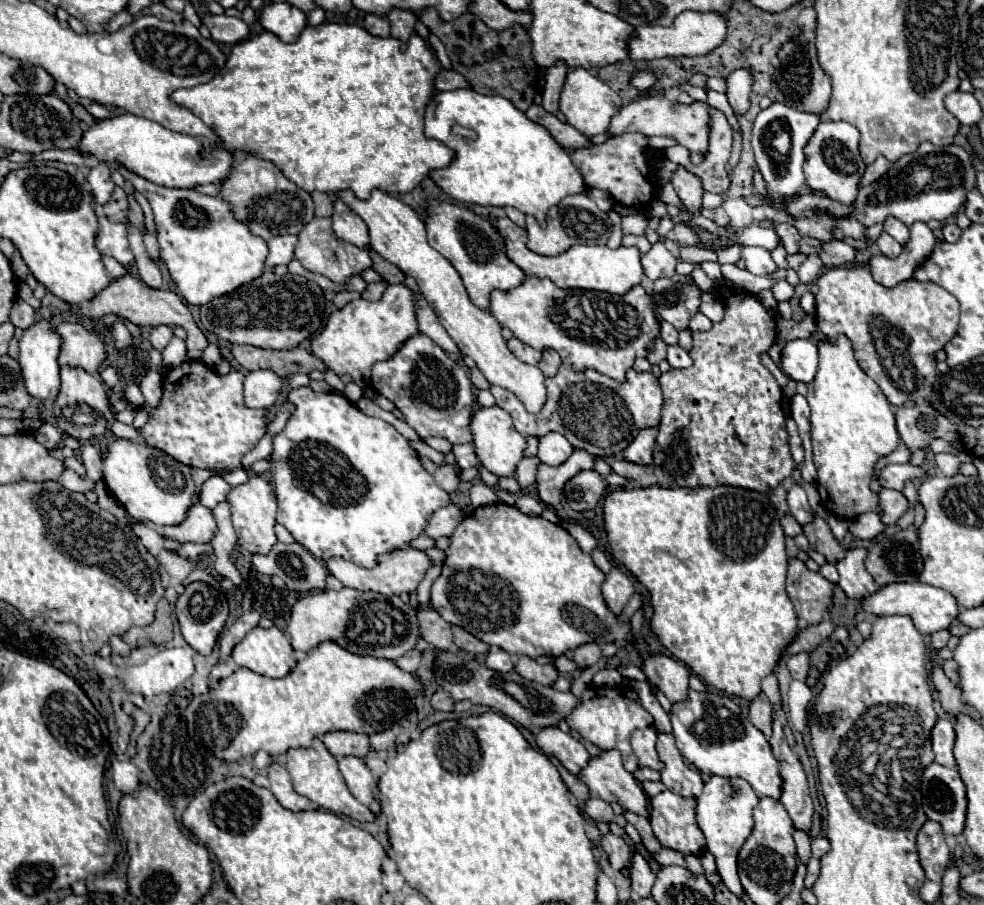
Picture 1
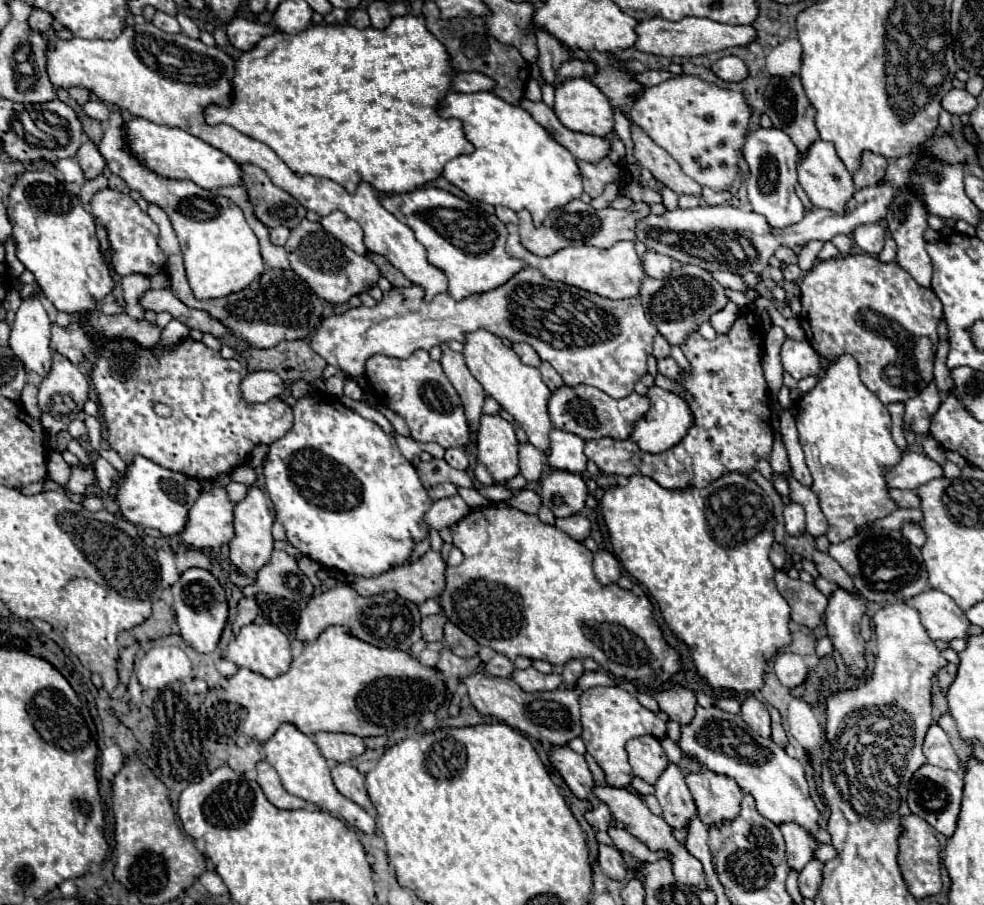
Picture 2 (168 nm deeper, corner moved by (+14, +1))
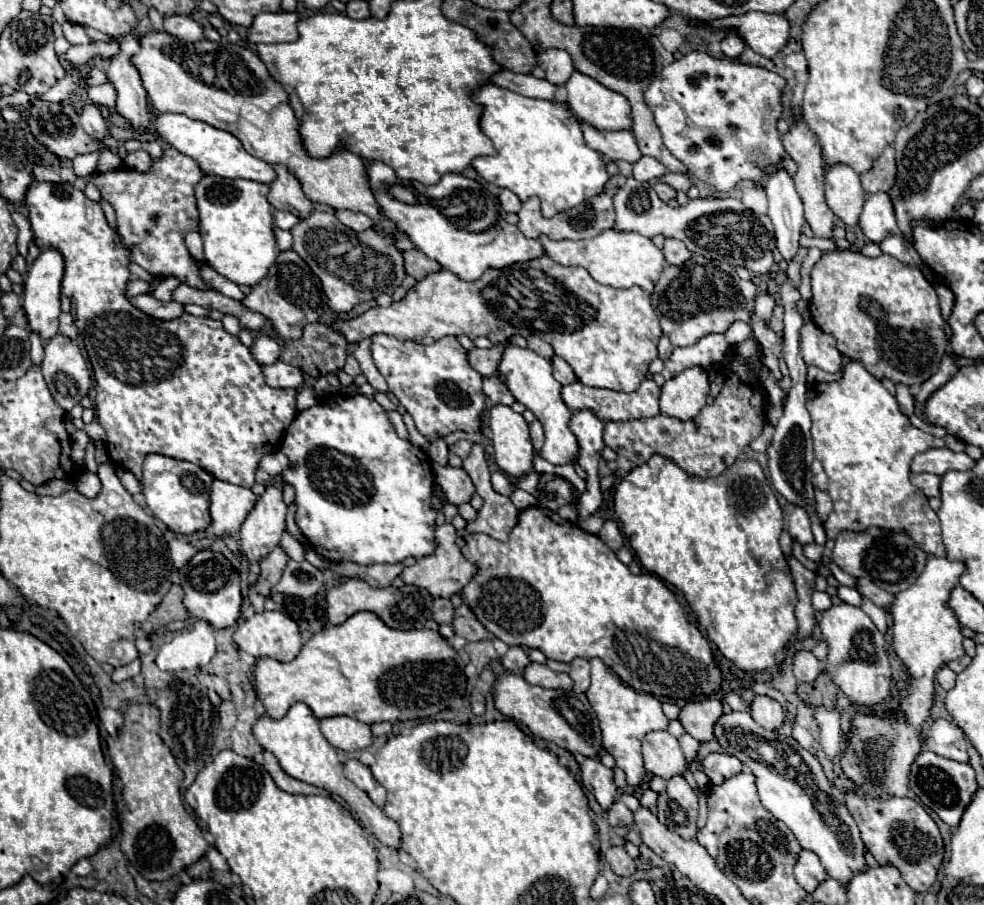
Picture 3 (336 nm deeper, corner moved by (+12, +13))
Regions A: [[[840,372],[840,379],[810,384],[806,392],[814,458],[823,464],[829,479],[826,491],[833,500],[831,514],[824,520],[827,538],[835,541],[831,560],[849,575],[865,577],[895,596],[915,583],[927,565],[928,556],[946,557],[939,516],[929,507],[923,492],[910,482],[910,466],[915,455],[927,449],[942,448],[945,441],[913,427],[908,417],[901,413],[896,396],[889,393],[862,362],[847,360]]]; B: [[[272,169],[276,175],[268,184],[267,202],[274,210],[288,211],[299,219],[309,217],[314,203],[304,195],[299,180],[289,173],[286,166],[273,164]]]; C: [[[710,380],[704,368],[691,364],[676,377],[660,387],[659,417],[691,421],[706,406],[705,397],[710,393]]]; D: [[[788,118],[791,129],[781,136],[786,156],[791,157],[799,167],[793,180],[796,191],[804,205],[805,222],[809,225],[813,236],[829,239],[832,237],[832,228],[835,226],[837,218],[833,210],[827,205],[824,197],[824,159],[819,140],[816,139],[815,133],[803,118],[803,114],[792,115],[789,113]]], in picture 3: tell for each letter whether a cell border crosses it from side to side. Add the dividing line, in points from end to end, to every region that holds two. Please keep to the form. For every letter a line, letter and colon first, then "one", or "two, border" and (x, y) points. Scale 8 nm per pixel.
A: two, border (833, 539), (845, 529), (858, 531), (870, 525), (883, 529), (903, 529), (928, 555)
B: one
C: one
D: one

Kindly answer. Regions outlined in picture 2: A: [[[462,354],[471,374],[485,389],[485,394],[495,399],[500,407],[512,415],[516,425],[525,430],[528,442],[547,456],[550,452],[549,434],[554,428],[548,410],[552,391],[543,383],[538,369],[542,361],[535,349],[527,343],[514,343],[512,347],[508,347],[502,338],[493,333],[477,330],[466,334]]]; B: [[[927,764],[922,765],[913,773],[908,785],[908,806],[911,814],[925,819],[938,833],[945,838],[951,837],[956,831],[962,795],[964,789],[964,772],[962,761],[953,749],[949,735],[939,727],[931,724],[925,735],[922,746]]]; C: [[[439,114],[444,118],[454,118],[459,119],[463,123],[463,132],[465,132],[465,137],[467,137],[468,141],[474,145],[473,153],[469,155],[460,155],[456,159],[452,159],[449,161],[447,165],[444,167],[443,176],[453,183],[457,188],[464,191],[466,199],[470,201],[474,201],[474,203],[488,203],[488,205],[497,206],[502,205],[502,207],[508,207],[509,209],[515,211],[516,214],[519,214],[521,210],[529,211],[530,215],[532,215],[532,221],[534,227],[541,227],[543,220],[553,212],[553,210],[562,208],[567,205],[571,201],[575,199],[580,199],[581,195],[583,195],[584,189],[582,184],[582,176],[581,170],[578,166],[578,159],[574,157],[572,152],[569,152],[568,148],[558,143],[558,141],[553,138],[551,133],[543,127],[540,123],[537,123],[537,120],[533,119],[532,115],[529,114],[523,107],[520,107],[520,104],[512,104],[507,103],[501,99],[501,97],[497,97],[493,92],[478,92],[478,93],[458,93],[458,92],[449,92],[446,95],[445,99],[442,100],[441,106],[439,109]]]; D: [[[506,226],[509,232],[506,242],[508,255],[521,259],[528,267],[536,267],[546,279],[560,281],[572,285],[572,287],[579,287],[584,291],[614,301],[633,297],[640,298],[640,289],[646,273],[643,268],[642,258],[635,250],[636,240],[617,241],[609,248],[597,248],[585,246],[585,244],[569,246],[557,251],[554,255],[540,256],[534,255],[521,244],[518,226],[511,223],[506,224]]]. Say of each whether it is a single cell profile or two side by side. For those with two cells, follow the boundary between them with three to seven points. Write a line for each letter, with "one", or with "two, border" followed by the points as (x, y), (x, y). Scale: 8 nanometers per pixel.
A: two, border (512, 347), (512, 350), (524, 364), (537, 368)
B: two, border (927, 764), (930, 763), (955, 771), (961, 770)
C: one
D: one

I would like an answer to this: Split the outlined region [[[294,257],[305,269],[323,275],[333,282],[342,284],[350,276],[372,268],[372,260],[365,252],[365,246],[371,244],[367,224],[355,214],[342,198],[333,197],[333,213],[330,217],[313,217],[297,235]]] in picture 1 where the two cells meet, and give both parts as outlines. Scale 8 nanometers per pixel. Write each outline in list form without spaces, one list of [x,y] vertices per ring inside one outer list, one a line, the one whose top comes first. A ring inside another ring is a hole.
[[[333,197],[333,213],[330,217],[332,230],[339,240],[362,249],[371,244],[367,224],[343,202],[342,198]]]
[[[313,217],[313,220],[299,232],[297,239],[294,257],[298,262],[310,272],[323,275],[333,282],[345,283],[350,276],[360,275],[363,270],[372,268],[372,260],[365,249],[336,238],[332,230],[331,217]]]

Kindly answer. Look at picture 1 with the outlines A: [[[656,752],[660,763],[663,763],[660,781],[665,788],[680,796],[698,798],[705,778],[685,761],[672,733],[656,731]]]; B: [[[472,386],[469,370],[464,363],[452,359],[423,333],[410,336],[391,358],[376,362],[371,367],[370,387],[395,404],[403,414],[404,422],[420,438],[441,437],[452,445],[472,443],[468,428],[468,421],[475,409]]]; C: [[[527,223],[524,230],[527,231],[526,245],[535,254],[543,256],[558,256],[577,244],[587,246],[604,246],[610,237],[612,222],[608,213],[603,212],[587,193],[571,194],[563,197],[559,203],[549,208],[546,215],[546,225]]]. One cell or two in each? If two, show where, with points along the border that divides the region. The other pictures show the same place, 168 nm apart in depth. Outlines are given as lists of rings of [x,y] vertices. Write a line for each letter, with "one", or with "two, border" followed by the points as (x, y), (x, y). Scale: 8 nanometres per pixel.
A: one
B: one
C: one

